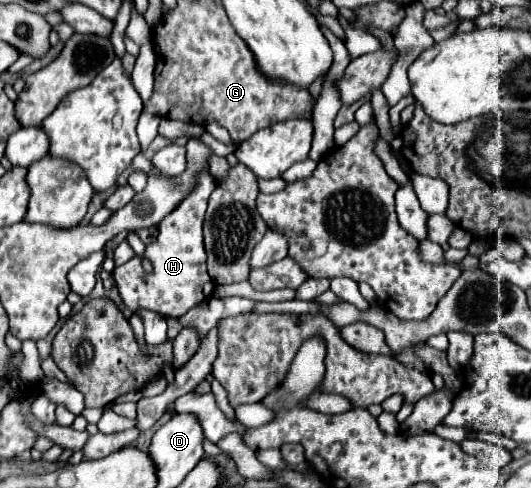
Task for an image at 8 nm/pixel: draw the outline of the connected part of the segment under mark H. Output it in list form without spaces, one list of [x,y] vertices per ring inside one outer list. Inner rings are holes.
[[[209,169],[201,171],[197,175],[195,189],[189,193],[189,197],[179,203],[179,207],[169,213],[159,223],[159,235],[157,239],[147,245],[147,251],[143,257],[147,257],[153,263],[153,273],[147,275],[141,267],[141,257],[135,255],[131,261],[115,267],[113,275],[117,281],[119,295],[123,297],[125,305],[131,311],[137,309],[151,309],[161,315],[181,317],[201,301],[209,299],[213,295],[215,283],[211,283],[211,277],[207,273],[205,265],[205,247],[203,247],[203,217],[207,209],[207,199],[215,189],[215,179],[211,177]]]

